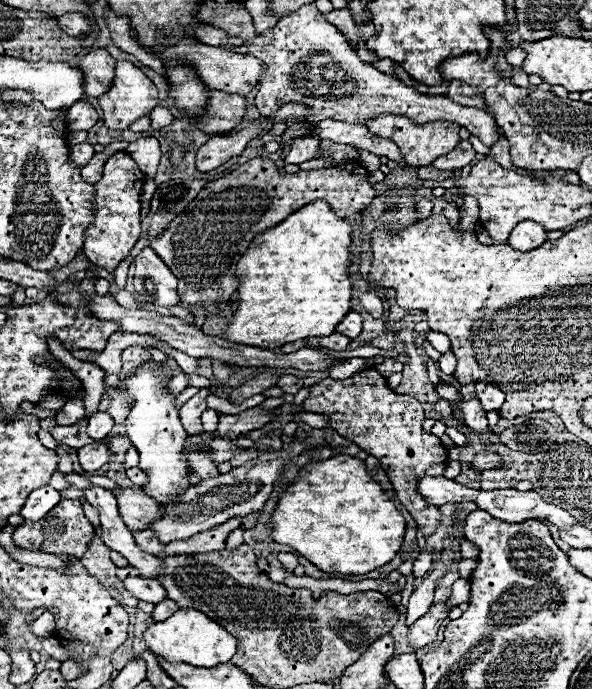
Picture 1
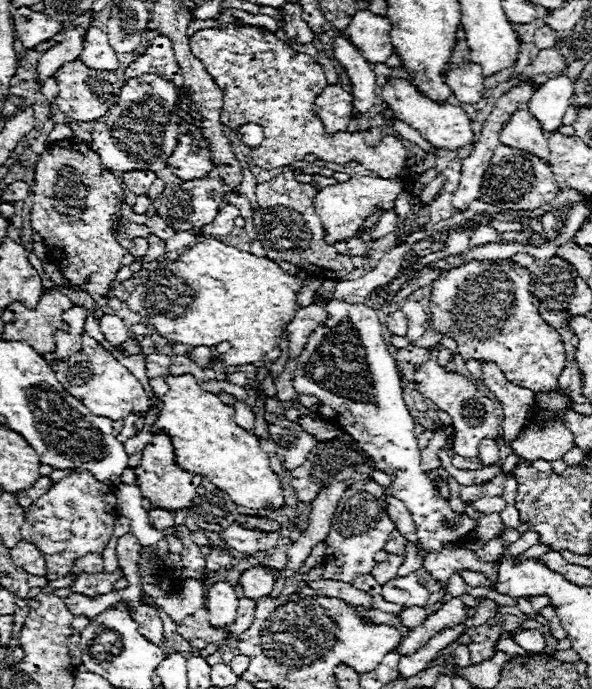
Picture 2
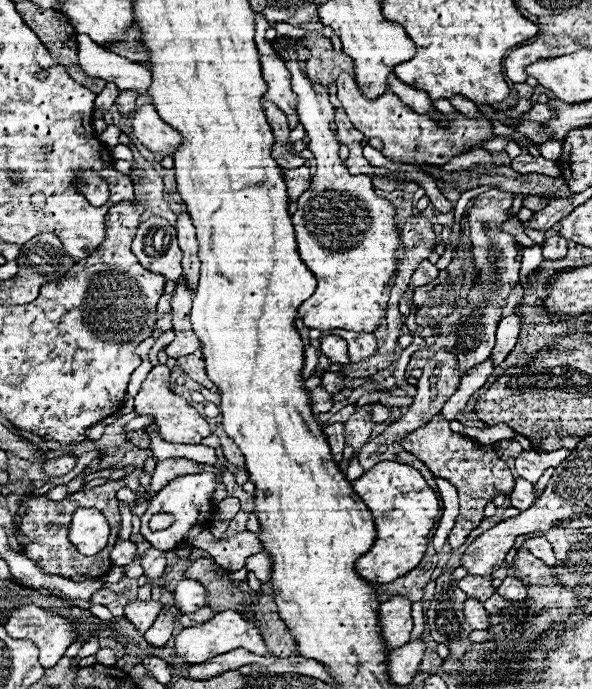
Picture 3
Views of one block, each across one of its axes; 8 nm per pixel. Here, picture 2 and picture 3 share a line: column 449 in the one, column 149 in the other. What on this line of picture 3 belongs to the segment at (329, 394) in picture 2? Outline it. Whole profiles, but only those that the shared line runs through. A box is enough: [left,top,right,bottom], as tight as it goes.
[142,472,220,550]

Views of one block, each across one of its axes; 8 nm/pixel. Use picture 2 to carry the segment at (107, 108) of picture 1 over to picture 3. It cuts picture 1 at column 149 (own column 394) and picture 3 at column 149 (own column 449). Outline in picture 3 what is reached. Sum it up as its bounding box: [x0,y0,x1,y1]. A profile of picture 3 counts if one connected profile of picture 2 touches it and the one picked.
[130,104,182,156]

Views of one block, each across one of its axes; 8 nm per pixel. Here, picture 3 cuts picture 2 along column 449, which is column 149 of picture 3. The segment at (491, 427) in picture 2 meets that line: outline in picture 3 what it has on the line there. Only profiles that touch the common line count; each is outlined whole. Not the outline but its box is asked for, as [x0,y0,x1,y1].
[134,364,212,444]

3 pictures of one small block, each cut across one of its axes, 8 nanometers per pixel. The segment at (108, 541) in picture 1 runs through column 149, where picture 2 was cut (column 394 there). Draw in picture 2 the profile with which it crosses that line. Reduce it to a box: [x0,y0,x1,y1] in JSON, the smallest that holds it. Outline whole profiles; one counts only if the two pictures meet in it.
[372,552,406,584]

